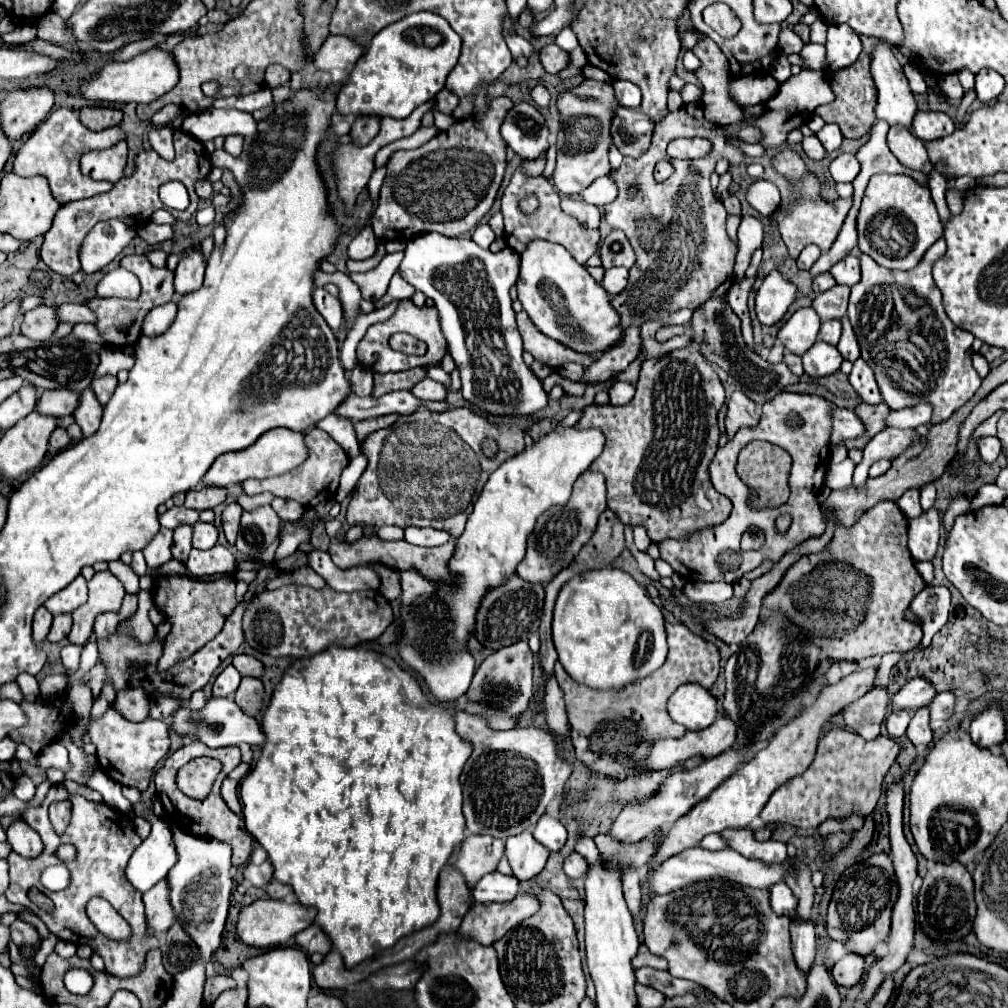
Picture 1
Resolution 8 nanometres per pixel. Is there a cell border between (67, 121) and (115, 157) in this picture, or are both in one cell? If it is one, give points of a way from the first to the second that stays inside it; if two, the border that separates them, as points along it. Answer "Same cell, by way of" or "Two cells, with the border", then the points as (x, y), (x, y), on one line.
Two cells, with the border (114, 183), (97, 181), (83, 173), (81, 171), (81, 157), (88, 152), (102, 151), (114, 147), (116, 144), (121, 143), (121, 141), (127, 141)

